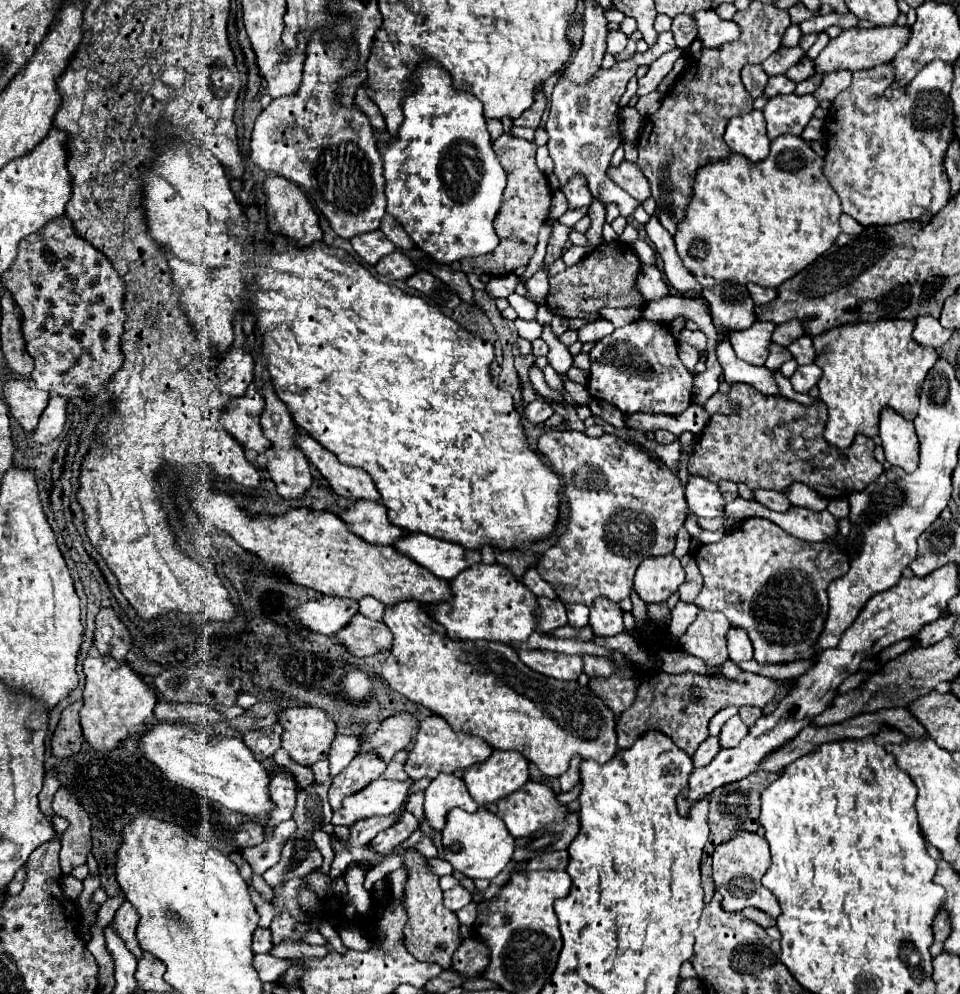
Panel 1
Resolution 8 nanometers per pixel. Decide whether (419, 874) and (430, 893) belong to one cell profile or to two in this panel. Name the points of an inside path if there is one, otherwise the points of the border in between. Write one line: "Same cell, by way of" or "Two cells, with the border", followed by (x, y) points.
Same cell, by way of (424, 883)

